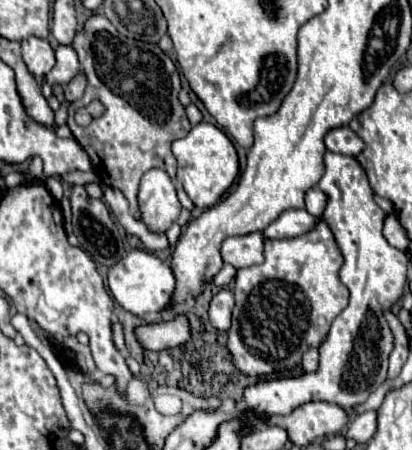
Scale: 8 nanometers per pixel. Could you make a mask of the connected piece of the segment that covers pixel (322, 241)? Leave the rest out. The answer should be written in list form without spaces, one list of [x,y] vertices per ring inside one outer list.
[[[325,221],[301,237],[265,241],[265,261],[239,269],[227,349],[241,375],[271,375],[295,369],[309,347],[319,347],[333,319],[347,307],[349,291],[339,281],[341,251]]]

